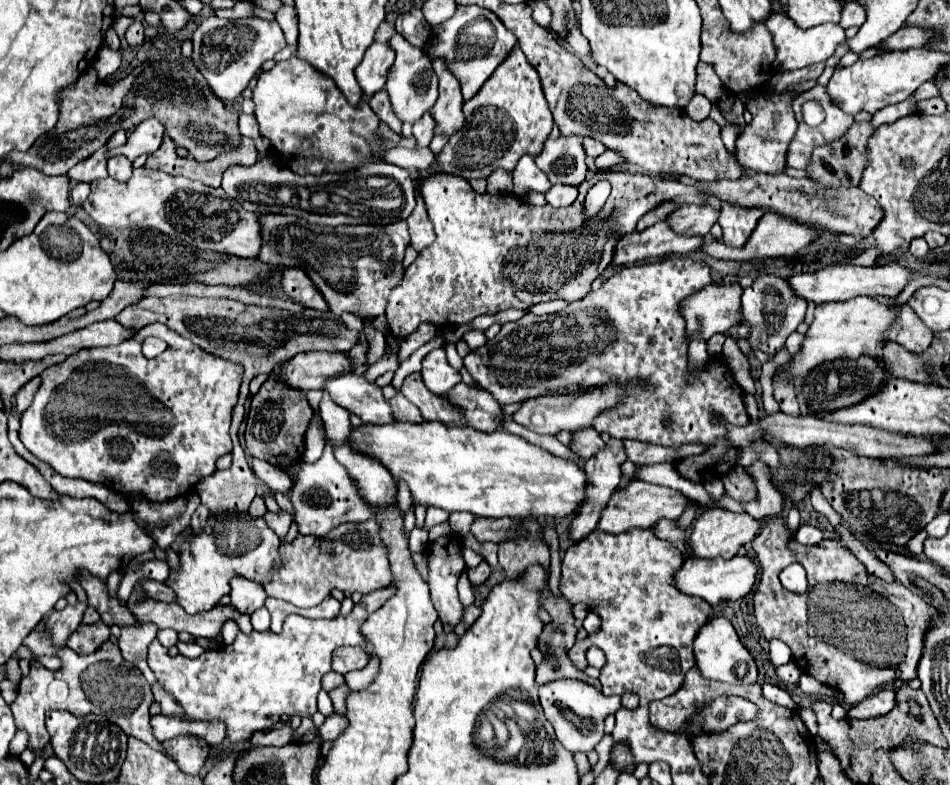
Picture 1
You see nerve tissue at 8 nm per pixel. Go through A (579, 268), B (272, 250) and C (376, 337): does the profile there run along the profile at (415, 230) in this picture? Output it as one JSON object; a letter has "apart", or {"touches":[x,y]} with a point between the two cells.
{"A":{"touches":[429,220]},"B":{"touches":[408,232]},"C":"apart"}

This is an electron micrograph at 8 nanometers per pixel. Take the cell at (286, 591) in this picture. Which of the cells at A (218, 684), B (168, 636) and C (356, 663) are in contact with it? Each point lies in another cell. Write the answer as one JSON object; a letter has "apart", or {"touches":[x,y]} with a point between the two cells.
{"A":{"touches":[377,589]},"B":"apart","C":"apart"}

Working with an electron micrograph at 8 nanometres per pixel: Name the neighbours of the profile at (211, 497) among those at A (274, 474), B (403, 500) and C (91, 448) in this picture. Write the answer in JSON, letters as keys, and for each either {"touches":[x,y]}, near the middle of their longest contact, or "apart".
{"A":{"touches":[254,472]},"B":"apart","C":{"touches":[229,428]}}

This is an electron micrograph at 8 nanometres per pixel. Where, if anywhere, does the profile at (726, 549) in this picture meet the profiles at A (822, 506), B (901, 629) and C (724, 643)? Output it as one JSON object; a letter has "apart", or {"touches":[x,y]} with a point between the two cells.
{"A":"apart","B":{"touches":[758,519]},"C":"apart"}

